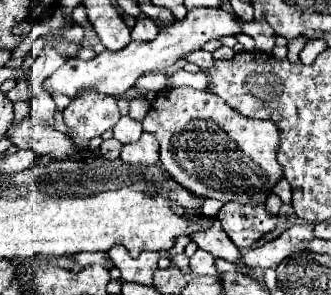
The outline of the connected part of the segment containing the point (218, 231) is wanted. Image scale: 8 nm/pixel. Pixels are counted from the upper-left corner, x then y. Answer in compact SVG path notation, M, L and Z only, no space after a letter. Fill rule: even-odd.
M218 220L210 222L210 226L206 230L200 230L200 232L190 234L190 240L194 240L198 244L198 248L214 254L214 258L224 258L224 260L236 262L236 264L242 258L240 250L234 246L234 242L222 230L222 226L220 226Z

